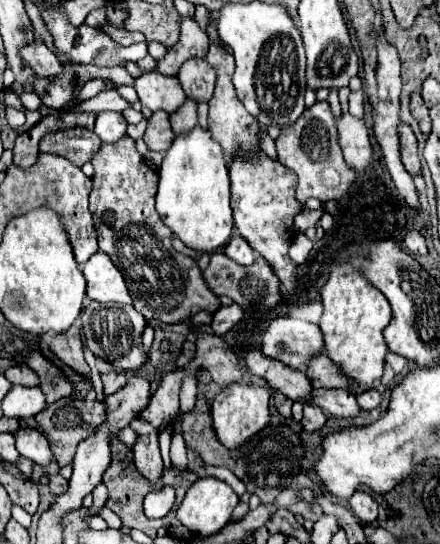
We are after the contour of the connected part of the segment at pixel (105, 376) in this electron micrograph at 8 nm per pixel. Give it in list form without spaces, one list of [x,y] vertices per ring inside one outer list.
[[[102,372],[102,382],[104,382],[104,394],[110,396],[116,390],[120,390],[126,384],[126,374],[124,372]]]

